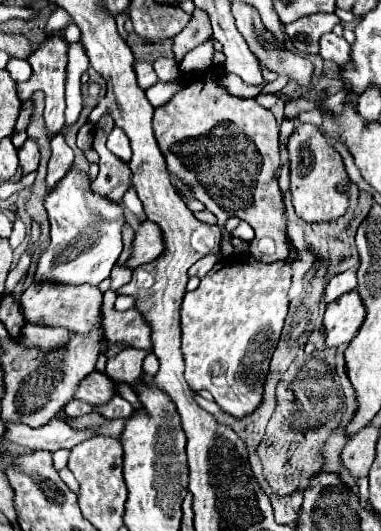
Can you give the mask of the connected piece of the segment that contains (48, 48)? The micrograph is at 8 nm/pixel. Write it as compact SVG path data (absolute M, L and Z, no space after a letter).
M57 34L49 36L37 52L33 52L27 62L31 64L33 68L33 76L29 78L29 82L23 82L17 86L17 92L19 92L19 98L21 100L27 100L35 90L43 90L45 92L45 112L43 112L43 118L45 118L45 134L49 138L57 136L65 124L63 120L63 112L65 112L65 70L67 70L67 42L63 38L59 38Z

